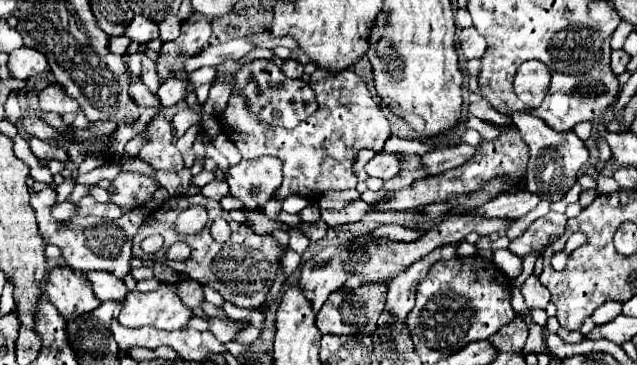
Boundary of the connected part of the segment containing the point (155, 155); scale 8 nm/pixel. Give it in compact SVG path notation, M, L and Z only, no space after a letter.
M157 116L143 134L149 136L149 142L141 148L141 160L157 170L179 172L185 168L181 152L173 144L173 126L163 116Z

